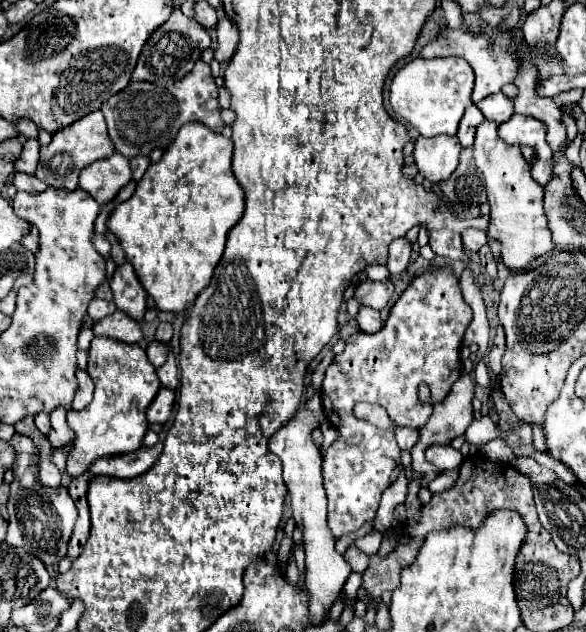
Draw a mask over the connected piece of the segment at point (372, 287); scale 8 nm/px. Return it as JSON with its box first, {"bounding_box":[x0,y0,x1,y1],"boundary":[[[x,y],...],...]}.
{"bounding_box":[356,280,394,310],"boundary":[[[364,280],[360,282],[358,290],[356,290],[356,298],[360,304],[368,304],[370,308],[382,310],[388,300],[394,294],[394,284],[390,280],[386,282],[376,282],[376,280]]]}

